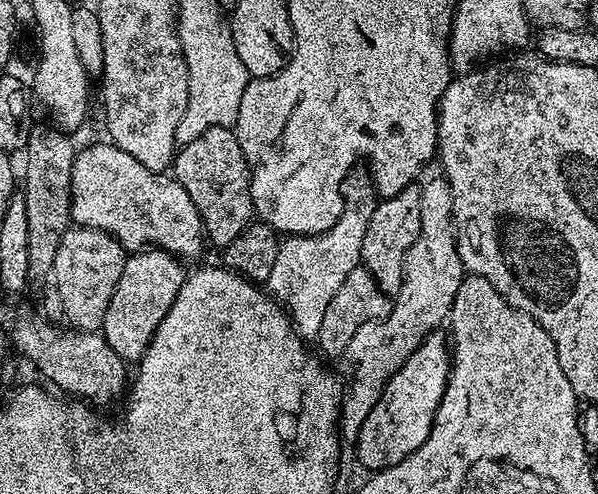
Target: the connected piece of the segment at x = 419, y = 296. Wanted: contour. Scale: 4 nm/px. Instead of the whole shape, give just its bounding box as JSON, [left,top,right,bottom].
[338,177,465,444]

